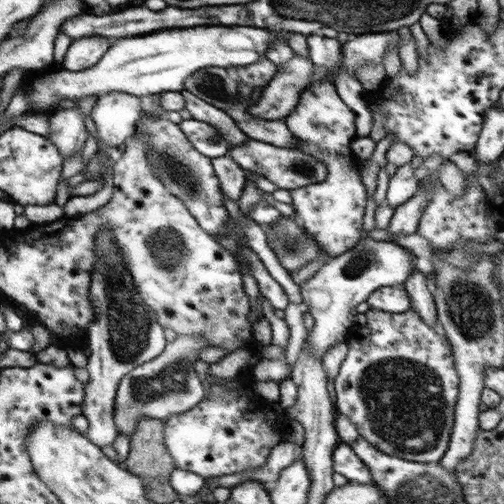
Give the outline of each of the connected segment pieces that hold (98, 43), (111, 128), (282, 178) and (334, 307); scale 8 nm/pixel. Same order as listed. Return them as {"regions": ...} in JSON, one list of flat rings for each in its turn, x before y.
{"regions":[[[98,35,72,40,62,66,72,72,85,71,100,62,111,46,112,43,108,37]],[[128,92,99,95,92,107,91,118,98,129,98,138,112,148,134,136,141,118,140,96]],[[248,138,247,142,243,142,239,146,231,144,228,156,232,157,232,160,243,169,265,176,278,188,284,188,284,190,290,191,308,184,318,184,326,180,328,176,327,166,300,148,280,148,272,143,268,144]],[[368,236,356,243,354,248,340,256,331,257,328,262,320,267,314,276,311,276,300,286,303,303,308,307,308,312,313,316,314,326,307,337,308,351,318,360,324,360,325,352,338,342,346,342,350,337,349,329,354,324,350,309,365,302,369,294,382,286,405,286,407,278,415,272,415,255,405,247,392,241,378,241]]]}

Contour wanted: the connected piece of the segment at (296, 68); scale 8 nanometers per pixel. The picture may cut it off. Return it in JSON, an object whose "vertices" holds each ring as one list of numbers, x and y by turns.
{"vertices":[[298,54,278,65,279,70,264,86,260,100,250,105,247,113,264,120,282,120,294,112,300,93,311,79,314,65,310,57]]}

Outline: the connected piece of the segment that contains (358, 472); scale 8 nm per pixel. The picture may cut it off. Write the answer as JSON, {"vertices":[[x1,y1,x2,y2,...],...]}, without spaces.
{"vertices":[[341,442,332,453,332,465,334,473,341,474,348,479,348,482,359,484,372,483,372,470,369,470,362,460,356,456,352,447]]}

